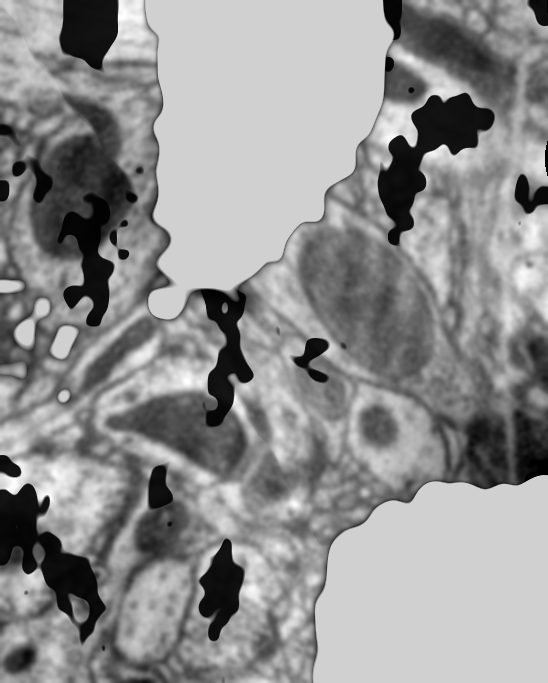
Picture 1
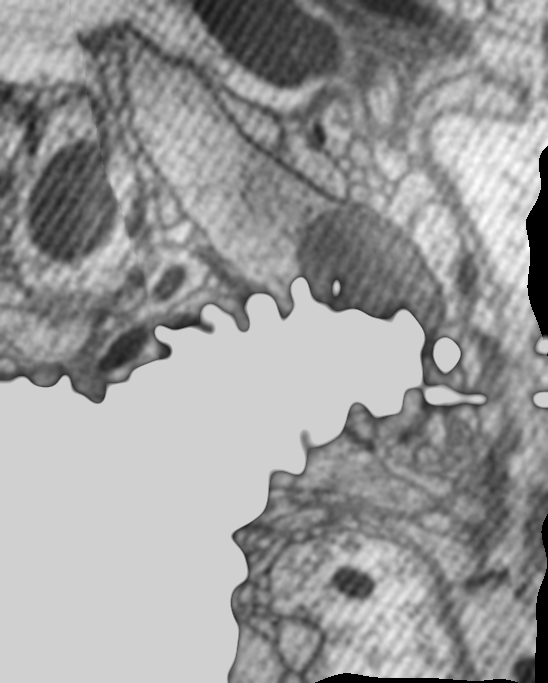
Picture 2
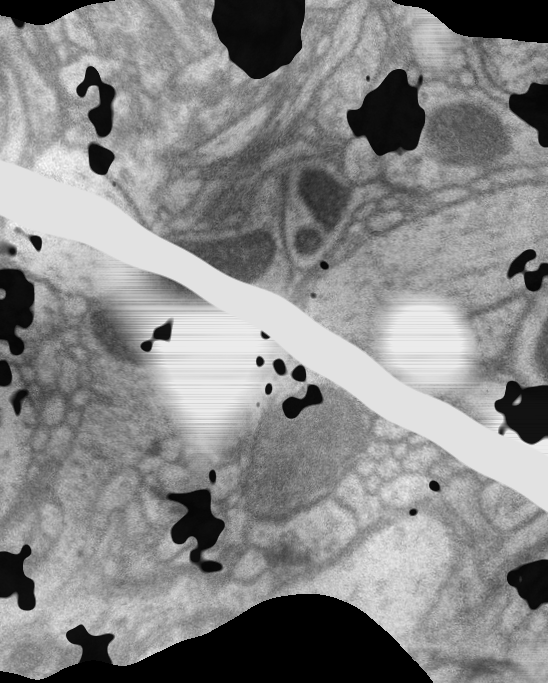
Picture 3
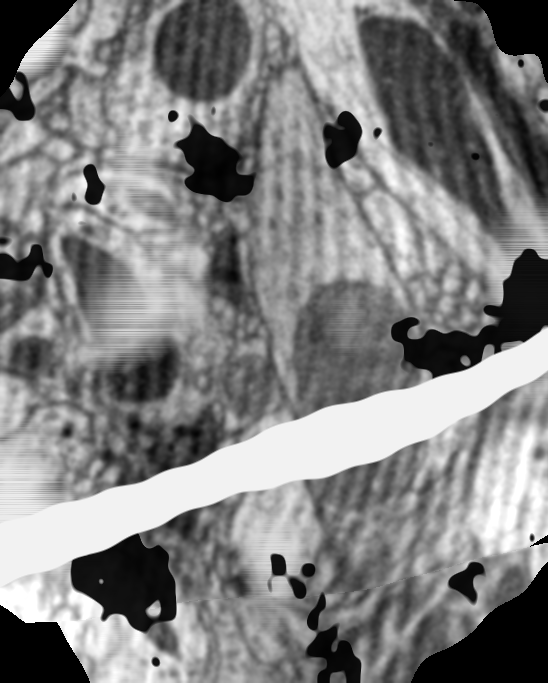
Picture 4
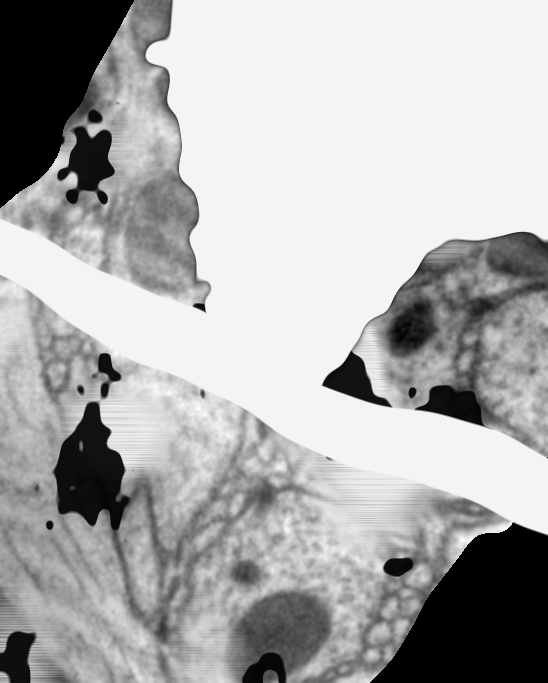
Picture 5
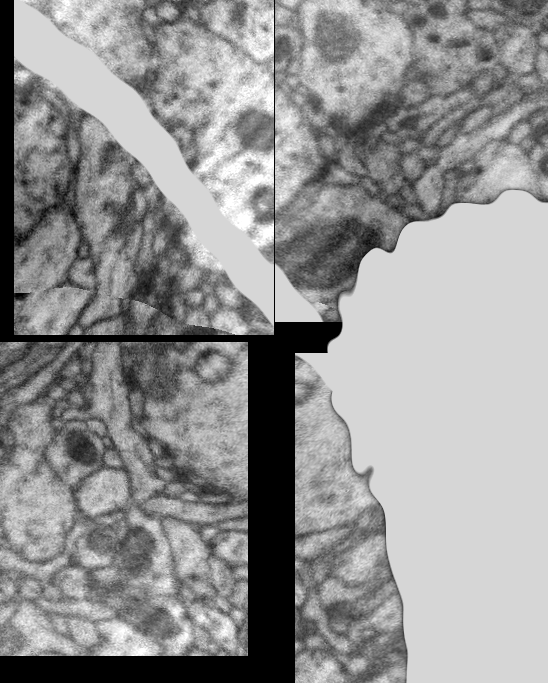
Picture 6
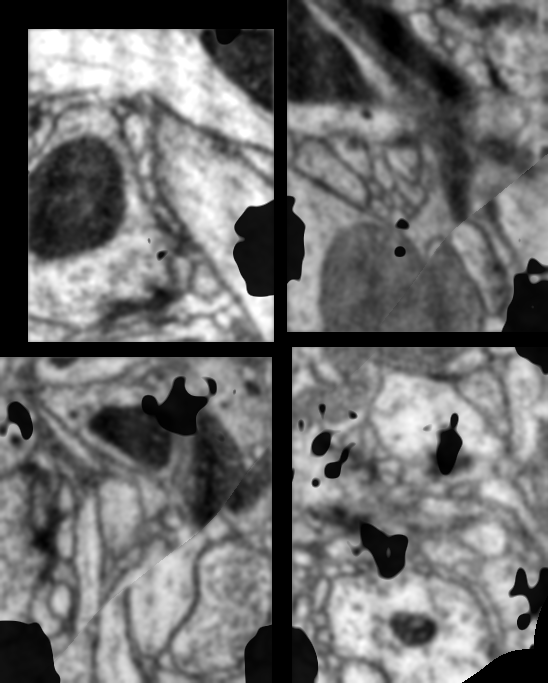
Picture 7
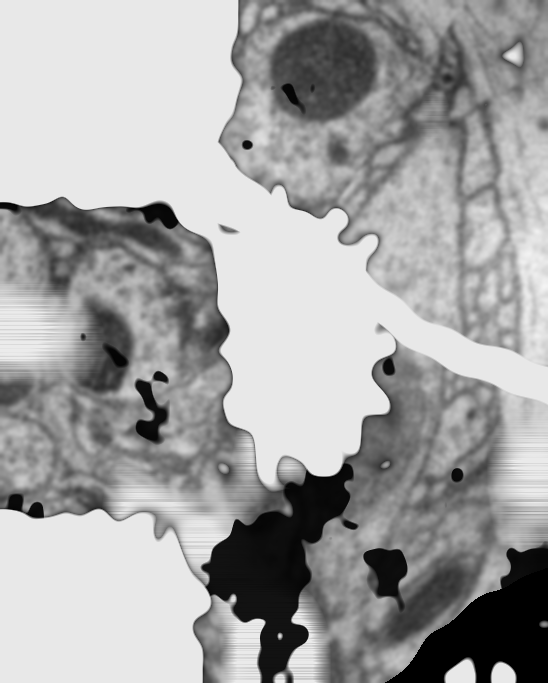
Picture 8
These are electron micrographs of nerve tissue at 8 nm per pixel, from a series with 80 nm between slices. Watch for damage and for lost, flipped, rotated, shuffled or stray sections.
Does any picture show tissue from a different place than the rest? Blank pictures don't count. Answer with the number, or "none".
6

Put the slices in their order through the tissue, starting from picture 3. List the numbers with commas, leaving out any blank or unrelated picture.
3, 2, 7, 4, 1, 8, 5

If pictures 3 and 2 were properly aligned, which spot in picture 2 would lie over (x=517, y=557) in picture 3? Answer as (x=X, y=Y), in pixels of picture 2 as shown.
(x=437, y=36)

